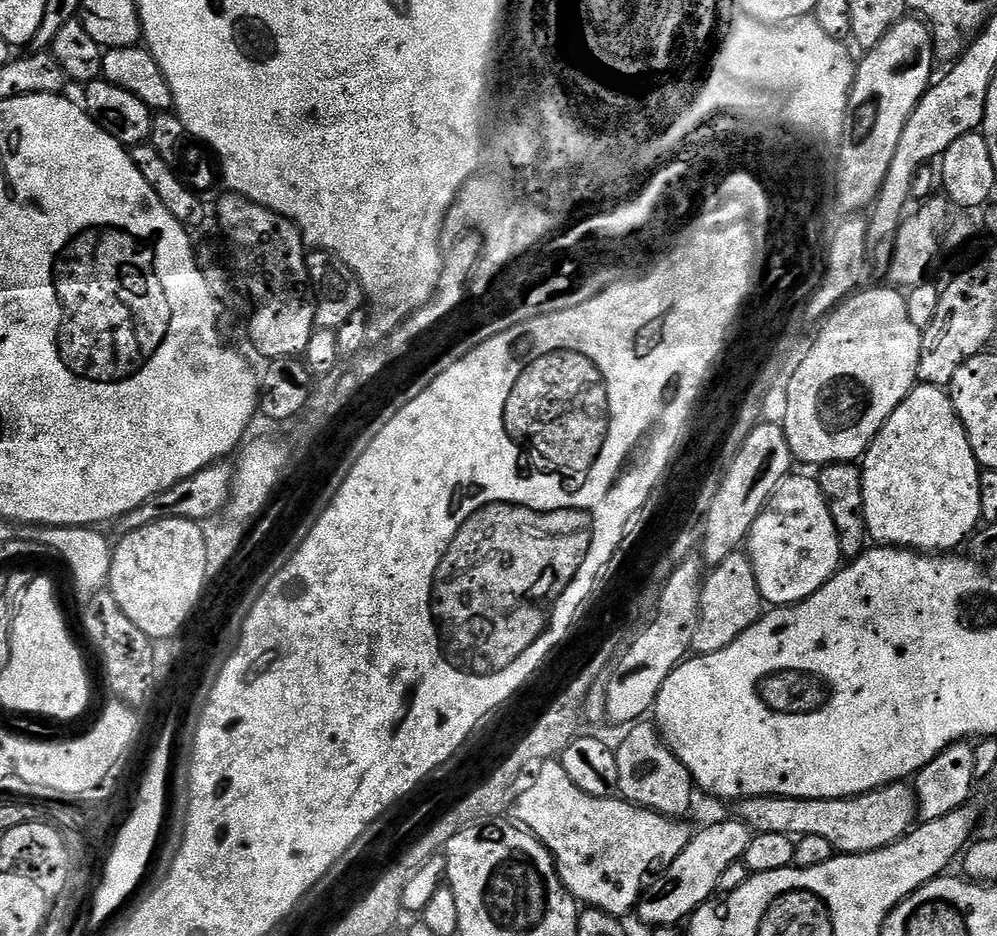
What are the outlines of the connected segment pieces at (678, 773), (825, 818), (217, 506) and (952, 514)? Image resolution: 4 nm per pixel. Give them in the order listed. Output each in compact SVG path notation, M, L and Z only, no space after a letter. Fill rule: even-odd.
M637 722L627 729L624 741L615 745L618 762L618 792L629 804L637 808L649 808L669 818L687 817L692 808L694 785L692 776L682 766L682 762L660 739L655 723Z
M907 783L887 784L861 796L837 800L807 800L789 796L753 796L735 805L740 823L755 834L822 838L837 853L873 852L900 840L917 819L916 794Z
M217 462L198 470L198 474L190 474L190 478L170 486L170 490L162 490L162 494L154 494L154 498L142 502L142 506L134 506L134 510L121 516L118 521L119 531L127 534L163 520L211 521L225 511L225 504L231 494L232 473L233 469L227 463Z
M917 383L912 393L890 414L862 457L864 526L877 545L907 548L921 554L948 554L967 541L981 523L978 506L980 463L974 458L966 430L943 388Z

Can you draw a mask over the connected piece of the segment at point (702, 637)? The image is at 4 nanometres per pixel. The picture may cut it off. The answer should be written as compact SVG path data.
M743 551L730 554L730 558L722 558L722 562L715 564L709 572L702 580L700 616L692 642L691 651L697 656L709 656L718 654L718 650L726 650L730 642L759 622L766 608L758 590L758 580L754 578L752 561Z

